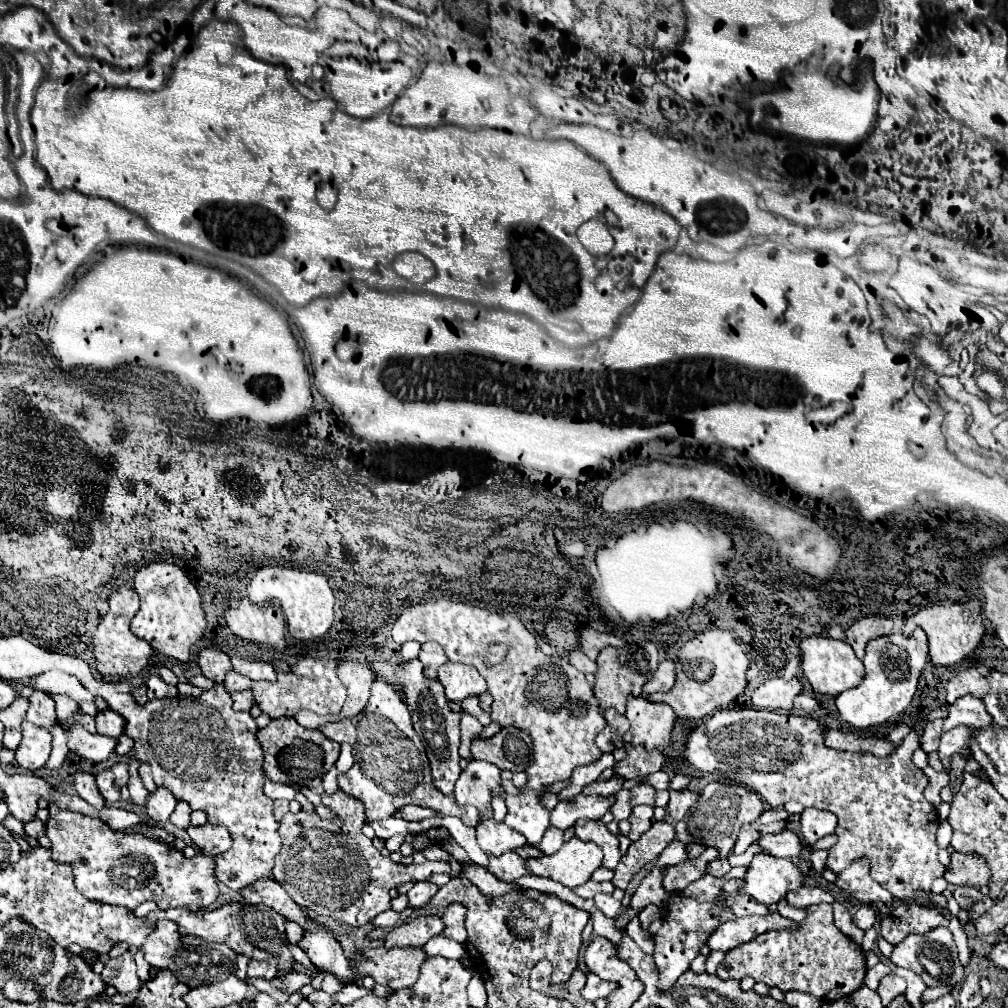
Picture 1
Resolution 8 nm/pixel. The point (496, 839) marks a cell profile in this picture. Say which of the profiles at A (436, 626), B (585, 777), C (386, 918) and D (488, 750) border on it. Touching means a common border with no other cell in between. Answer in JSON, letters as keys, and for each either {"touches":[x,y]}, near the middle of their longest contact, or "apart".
{"A":{"touches":[516,830]},"B":"apart","C":"apart","D":"apart"}

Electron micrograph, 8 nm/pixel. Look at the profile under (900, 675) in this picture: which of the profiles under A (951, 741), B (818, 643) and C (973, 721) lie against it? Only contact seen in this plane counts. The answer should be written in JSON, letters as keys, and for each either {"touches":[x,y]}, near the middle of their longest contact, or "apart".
{"A":"apart","B":{"touches":[859,684]},"C":"apart"}

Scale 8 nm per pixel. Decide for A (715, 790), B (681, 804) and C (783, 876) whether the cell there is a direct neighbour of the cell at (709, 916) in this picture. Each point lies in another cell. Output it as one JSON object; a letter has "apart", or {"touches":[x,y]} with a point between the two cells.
{"A":{"touches":[714,875]},"B":"apart","C":{"touches":[751,896]}}

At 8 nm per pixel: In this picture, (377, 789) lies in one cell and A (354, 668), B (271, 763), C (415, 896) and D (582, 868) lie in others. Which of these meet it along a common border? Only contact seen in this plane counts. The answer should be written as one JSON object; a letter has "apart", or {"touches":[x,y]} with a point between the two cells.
{"A":{"touches":[367,702]},"B":{"touches":[328,737]},"C":"apart","D":"apart"}

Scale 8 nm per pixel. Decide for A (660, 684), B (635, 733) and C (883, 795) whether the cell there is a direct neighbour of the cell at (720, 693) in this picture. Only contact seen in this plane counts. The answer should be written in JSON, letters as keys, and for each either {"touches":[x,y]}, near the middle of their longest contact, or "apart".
{"A":{"touches":[674,683]},"B":{"touches":[663,702]},"C":{"touches":[710,715]}}

